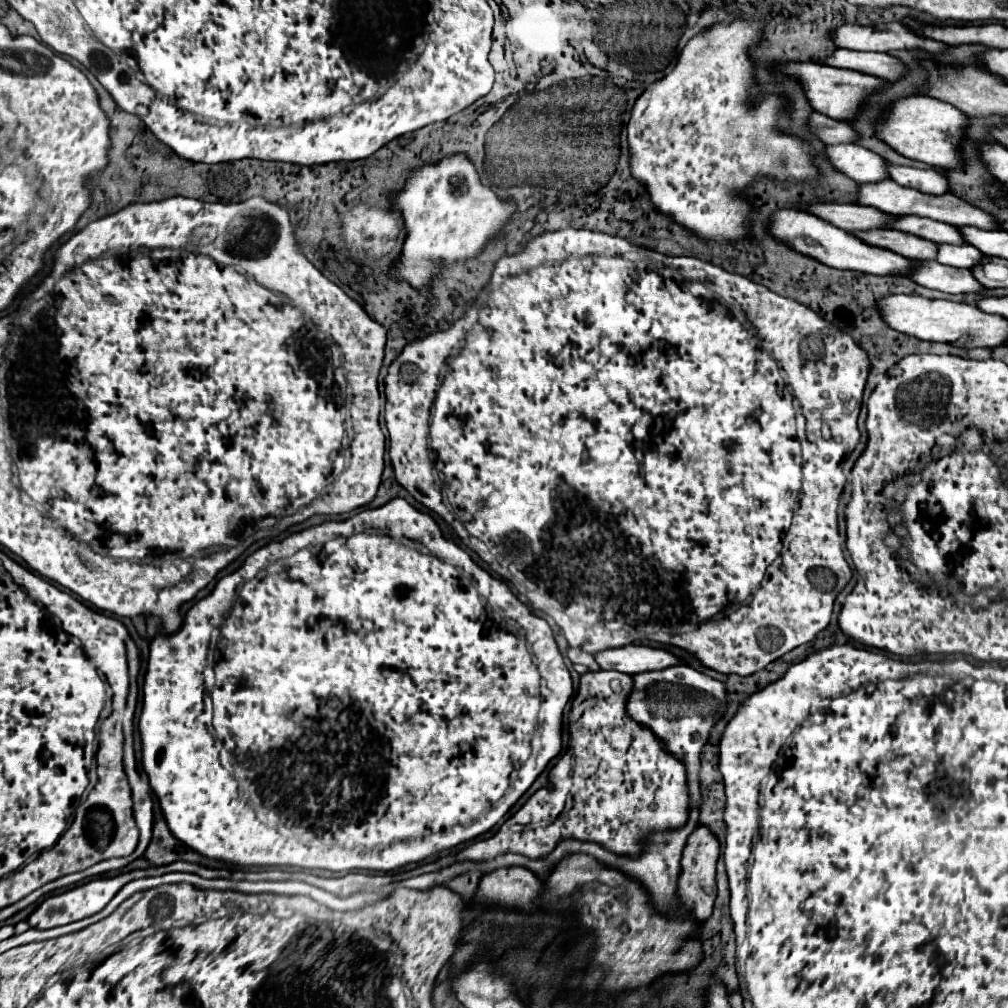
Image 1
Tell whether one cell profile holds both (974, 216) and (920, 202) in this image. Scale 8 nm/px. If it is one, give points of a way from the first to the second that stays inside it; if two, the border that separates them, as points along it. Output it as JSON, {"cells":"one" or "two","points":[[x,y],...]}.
{"cells":"one","points":[[943,212]]}

